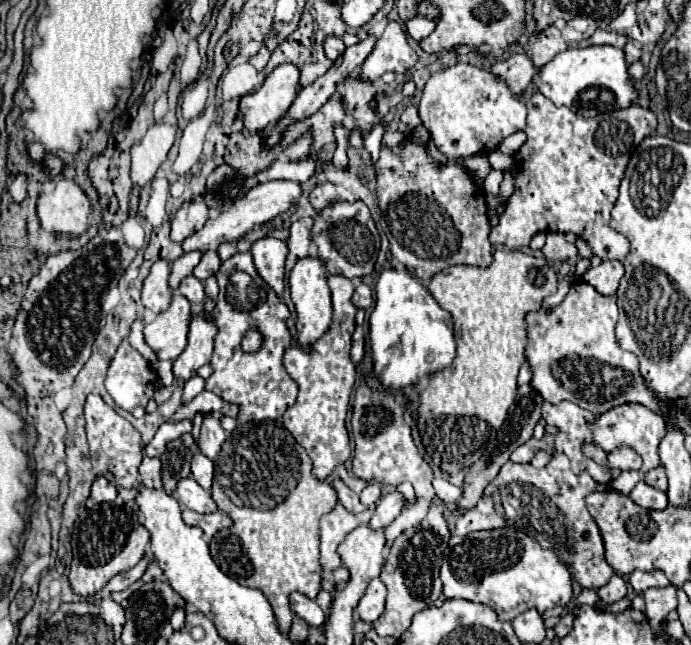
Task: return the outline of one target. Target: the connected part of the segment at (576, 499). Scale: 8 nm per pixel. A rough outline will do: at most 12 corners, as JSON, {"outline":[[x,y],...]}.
{"outline":[[553,452],[507,462],[455,534],[513,526],[553,548],[573,580],[615,574],[585,508],[587,472]]}

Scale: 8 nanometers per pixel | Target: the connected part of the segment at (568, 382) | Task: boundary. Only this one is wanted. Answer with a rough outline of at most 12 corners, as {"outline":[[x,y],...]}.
{"outline":[[585,280],[527,312],[531,386],[603,414],[659,414],[615,338],[617,298]]}

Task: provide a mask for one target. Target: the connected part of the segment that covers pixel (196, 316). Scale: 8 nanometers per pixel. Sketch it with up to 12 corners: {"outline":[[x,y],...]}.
{"outline":[[193,312],[187,348],[173,362],[177,380],[189,380],[209,364],[217,326]]}

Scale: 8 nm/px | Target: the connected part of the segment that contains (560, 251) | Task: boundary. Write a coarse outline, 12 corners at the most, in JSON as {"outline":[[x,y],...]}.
{"outline":[[547,232],[543,256],[551,262],[577,258],[577,246]]}

